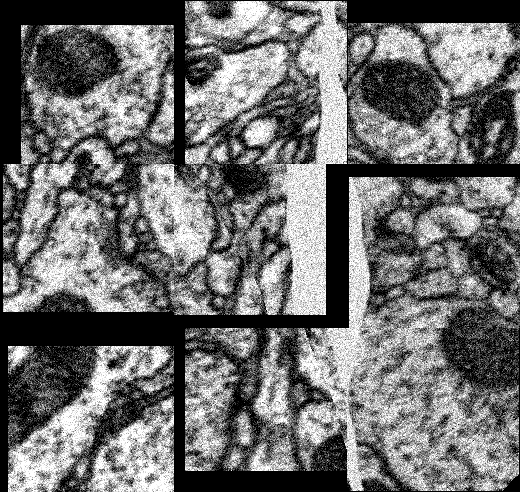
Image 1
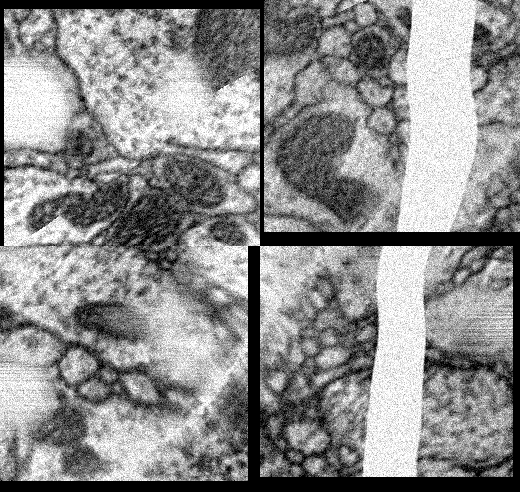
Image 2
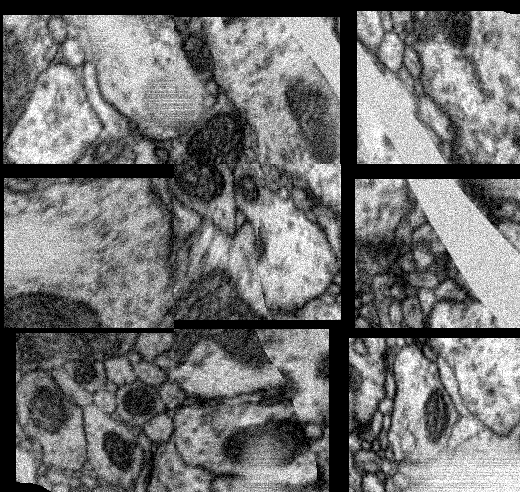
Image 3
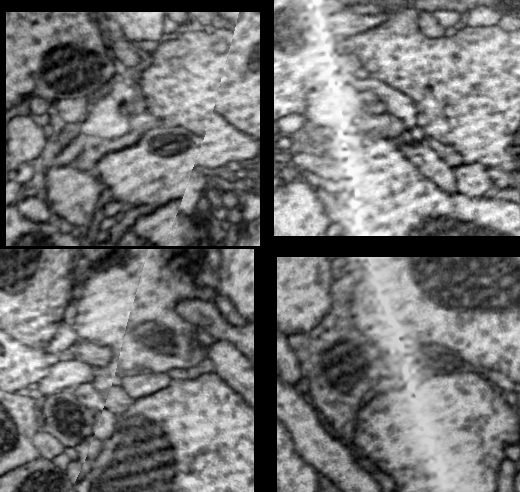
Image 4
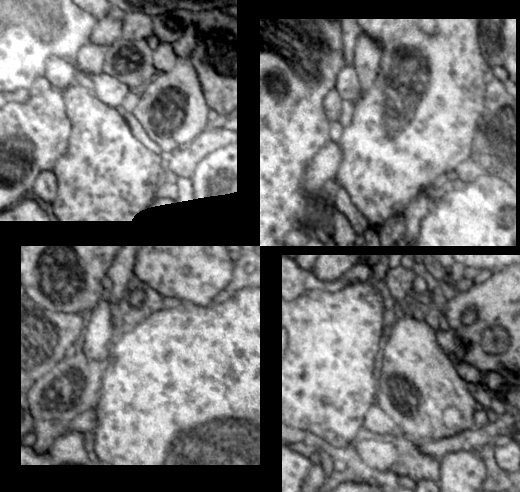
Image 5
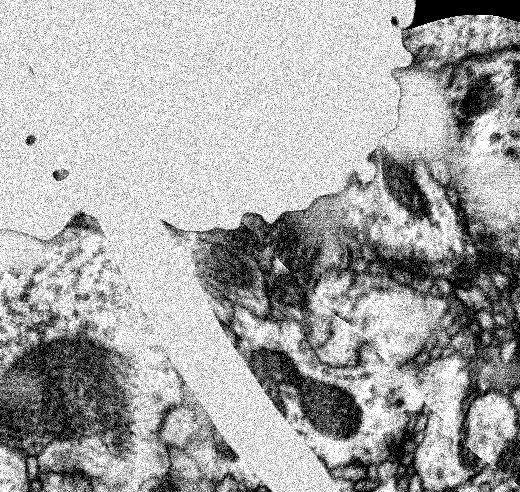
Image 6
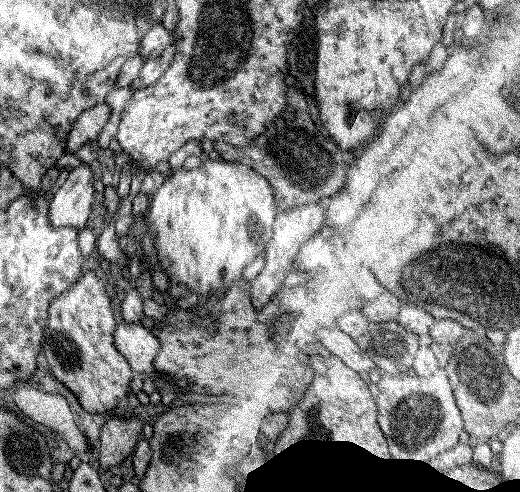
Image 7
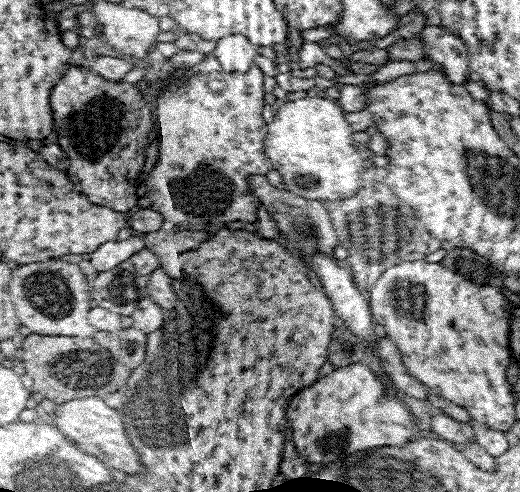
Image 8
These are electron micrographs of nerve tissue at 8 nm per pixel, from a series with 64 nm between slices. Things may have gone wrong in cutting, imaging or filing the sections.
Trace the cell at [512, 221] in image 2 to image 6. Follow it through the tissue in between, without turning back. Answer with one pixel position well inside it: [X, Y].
[363, 486]

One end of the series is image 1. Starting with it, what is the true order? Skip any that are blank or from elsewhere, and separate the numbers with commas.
1, 4, 7, 8, 5, 3, 2, 6

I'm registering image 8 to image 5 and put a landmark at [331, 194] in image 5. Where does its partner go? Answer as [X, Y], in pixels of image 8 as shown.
[419, 62]

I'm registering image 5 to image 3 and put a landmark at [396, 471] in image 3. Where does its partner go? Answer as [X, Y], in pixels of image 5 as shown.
[478, 444]

